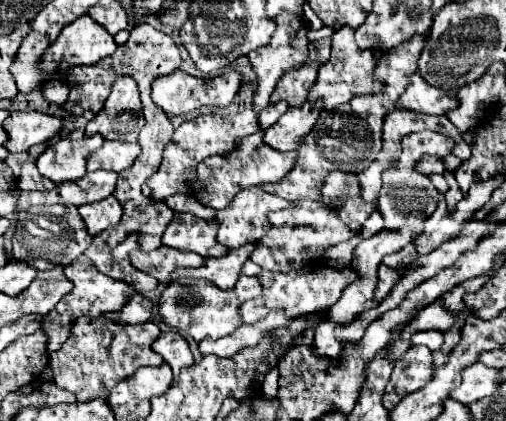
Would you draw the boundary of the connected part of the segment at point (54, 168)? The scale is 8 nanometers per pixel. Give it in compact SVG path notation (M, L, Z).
M71 133L51 147L47 147L37 157L37 169L43 177L51 179L53 183L63 181L77 181L87 173L87 159L89 155L103 145L103 137L87 137L85 133Z

